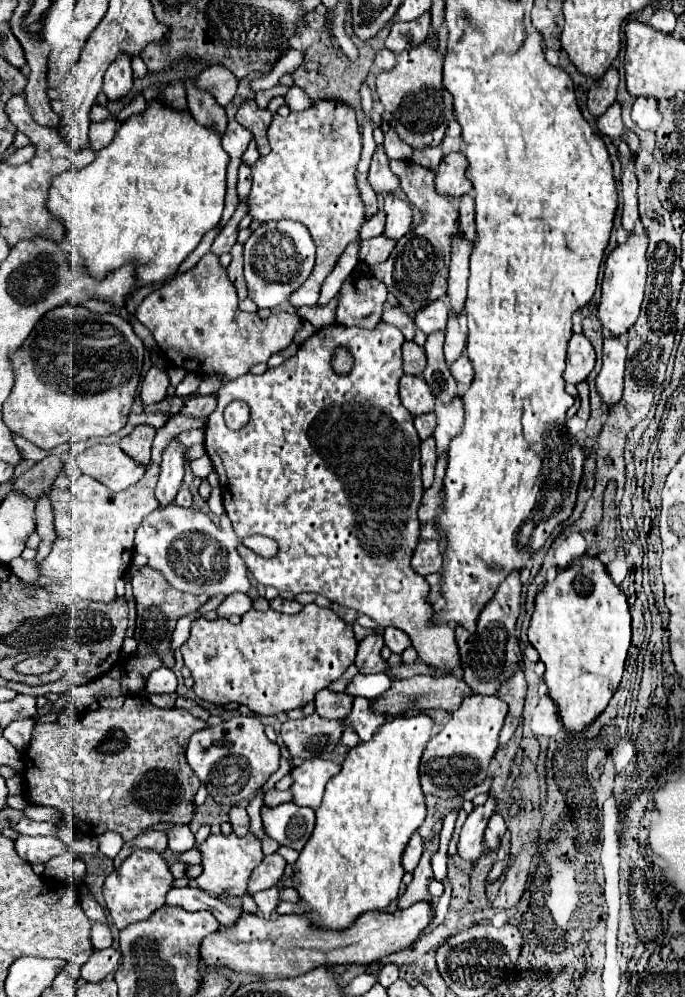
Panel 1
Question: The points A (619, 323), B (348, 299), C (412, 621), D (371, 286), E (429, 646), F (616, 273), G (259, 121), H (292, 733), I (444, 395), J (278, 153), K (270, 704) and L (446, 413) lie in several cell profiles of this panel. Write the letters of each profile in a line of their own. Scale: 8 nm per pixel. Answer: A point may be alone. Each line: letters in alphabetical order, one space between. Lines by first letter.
A F
B D
C E
G
H
I
J
K
L

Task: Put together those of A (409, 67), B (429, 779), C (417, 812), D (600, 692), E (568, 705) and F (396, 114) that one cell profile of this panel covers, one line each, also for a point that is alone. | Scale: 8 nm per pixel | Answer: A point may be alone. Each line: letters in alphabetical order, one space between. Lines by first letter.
A F
B
C
D E

